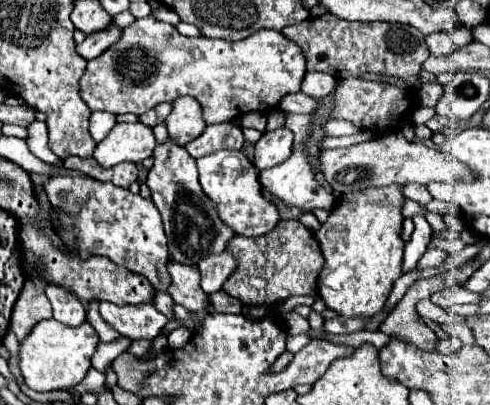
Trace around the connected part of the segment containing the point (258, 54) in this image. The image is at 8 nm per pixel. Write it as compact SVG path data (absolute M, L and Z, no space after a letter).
M148 16L122 28L118 42L88 62L80 78L80 96L92 112L102 110L116 116L124 112L140 116L162 102L192 96L202 106L204 122L218 124L236 120L246 112L278 108L286 94L300 90L304 74L302 52L294 42L286 42L282 32L260 30L238 42L190 38L178 34L174 26Z

